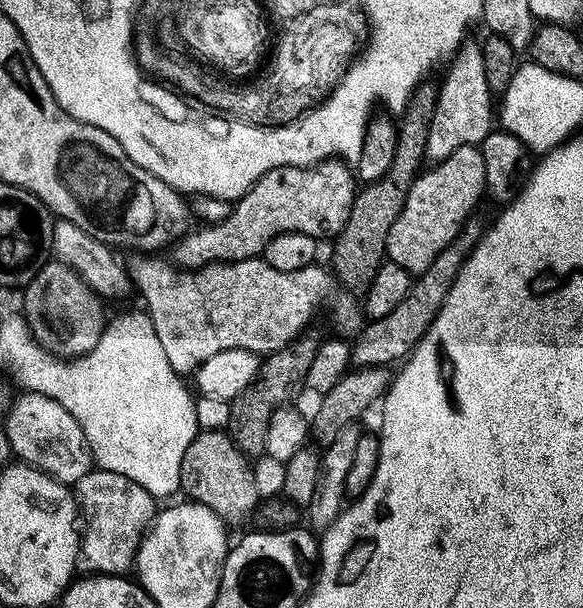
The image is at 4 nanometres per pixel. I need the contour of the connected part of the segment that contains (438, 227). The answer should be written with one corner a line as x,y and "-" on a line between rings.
461,146
442,161
430,164
428,167
429,170
426,168
414,179
406,202
403,203
403,209
399,212
395,223
391,224
390,234
386,239
385,251
388,260
394,261
396,265
414,275
427,271
435,263
435,259
439,259
439,253
457,238
465,222
474,216
473,208
485,193
483,155
478,146

